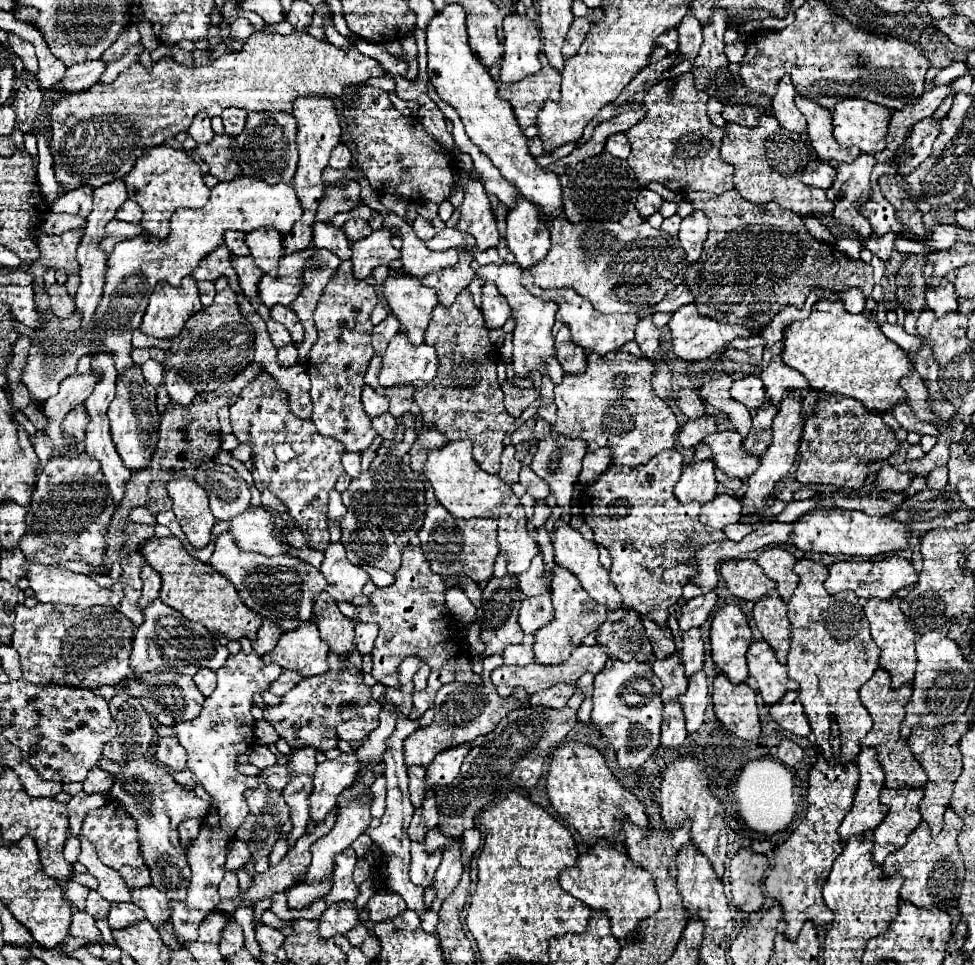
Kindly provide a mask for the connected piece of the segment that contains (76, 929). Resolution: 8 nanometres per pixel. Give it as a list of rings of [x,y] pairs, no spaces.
[[[79,910],[73,914],[73,922],[71,922],[69,934],[85,938],[87,942],[95,942],[95,940],[101,938],[99,928],[95,926],[95,920],[87,912],[79,912]]]

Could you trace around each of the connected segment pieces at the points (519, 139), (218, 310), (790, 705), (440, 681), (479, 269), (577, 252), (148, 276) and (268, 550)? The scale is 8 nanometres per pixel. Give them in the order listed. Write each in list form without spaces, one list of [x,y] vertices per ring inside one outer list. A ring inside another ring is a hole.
[[[447,4],[427,26],[427,56],[429,56],[429,80],[435,86],[441,100],[451,104],[461,116],[467,136],[491,162],[499,168],[501,176],[519,188],[519,192],[541,206],[545,216],[555,210],[563,210],[561,204],[561,182],[555,172],[543,170],[531,156],[527,136],[519,128],[507,100],[499,100],[497,82],[491,78],[487,68],[477,62],[469,48],[465,30],[465,10],[459,4]]]
[[[227,278],[215,280],[217,296],[213,304],[195,312],[183,326],[181,334],[171,338],[171,348],[165,354],[165,366],[173,364],[179,368],[179,374],[197,390],[207,392],[219,384],[233,380],[247,364],[253,362],[253,328],[247,324],[247,318],[239,312],[237,292],[229,286]]]
[[[795,690],[787,692],[777,704],[773,704],[769,714],[773,716],[773,720],[781,728],[785,728],[785,730],[789,730],[789,732],[793,732],[797,736],[809,736],[811,734],[809,720],[807,720],[807,716],[803,712],[801,700],[799,700]]]
[[[405,548],[403,550],[403,564],[395,572],[395,584],[385,588],[377,588],[369,596],[369,604],[359,608],[359,620],[363,622],[377,622],[379,636],[373,648],[373,678],[381,684],[395,686],[397,684],[397,666],[405,656],[419,656],[425,664],[431,666],[429,684],[423,692],[415,692],[415,706],[409,718],[419,718],[427,708],[431,708],[439,686],[449,682],[481,682],[481,676],[471,672],[469,652],[465,648],[461,628],[457,620],[447,618],[441,614],[445,604],[445,590],[447,586],[459,586],[465,590],[469,600],[479,608],[481,604],[481,588],[467,576],[461,580],[455,578],[441,578],[433,574],[429,562],[423,558],[421,548]],[[449,580],[449,582],[447,582]]]
[[[475,262],[473,266],[475,274],[479,280],[487,282],[495,282],[499,292],[503,296],[507,296],[511,310],[513,310],[513,320],[515,320],[515,332],[513,332],[513,370],[519,378],[525,378],[531,370],[541,370],[547,364],[547,372],[551,376],[551,380],[555,384],[561,382],[563,378],[563,368],[559,366],[559,362],[553,358],[553,336],[551,336],[551,326],[555,320],[555,302],[545,302],[537,296],[533,296],[523,284],[521,284],[521,276],[523,276],[523,268],[519,264],[501,264],[501,266],[479,266]]]
[[[559,216],[551,226],[551,250],[549,254],[525,270],[533,276],[535,286],[539,288],[561,288],[577,286],[579,294],[593,302],[593,308],[599,312],[635,312],[643,304],[657,304],[667,292],[683,282],[687,272],[685,252],[675,236],[669,236],[663,230],[651,228],[649,222],[641,222],[633,228],[623,228],[619,222],[581,222],[573,224],[567,218]]]
[[[237,176],[231,182],[219,182],[217,186],[211,188],[211,198],[209,202],[199,208],[199,210],[191,210],[191,208],[179,208],[173,214],[173,226],[171,226],[171,234],[167,236],[167,240],[157,240],[155,236],[143,232],[139,236],[135,236],[133,240],[123,240],[115,246],[115,250],[111,252],[109,260],[107,260],[107,274],[105,274],[105,290],[103,290],[103,298],[99,302],[97,308],[97,342],[103,344],[103,350],[115,352],[115,364],[119,370],[123,370],[125,366],[133,364],[131,360],[131,334],[135,328],[139,328],[141,318],[145,314],[147,308],[147,300],[155,288],[155,284],[159,280],[167,280],[169,284],[181,284],[181,280],[191,274],[199,262],[211,254],[217,246],[223,244],[223,234],[225,230],[241,230],[241,232],[251,232],[257,230],[261,226],[273,226],[279,234],[287,234],[291,230],[291,226],[299,220],[301,216],[301,202],[295,196],[295,190],[291,184],[287,182],[277,182],[277,184],[267,184],[265,180],[259,178],[249,178],[249,176]]]
[[[263,504],[249,506],[245,512],[235,516],[235,520],[229,520],[229,534],[235,536],[239,548],[247,552],[263,552],[271,556],[293,550],[293,546],[285,542],[287,534],[283,532],[281,516],[273,516],[273,512]]]

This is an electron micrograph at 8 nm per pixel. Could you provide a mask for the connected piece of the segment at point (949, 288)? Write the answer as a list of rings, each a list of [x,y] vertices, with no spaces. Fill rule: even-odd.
[[[925,265],[924,276],[927,280],[927,290],[925,301],[927,306],[935,312],[935,316],[943,316],[943,314],[949,314],[949,312],[957,312],[959,310],[959,304],[957,304],[957,294],[953,290],[953,278],[956,278],[958,269],[955,269],[939,284],[939,288],[931,288],[932,266]]]

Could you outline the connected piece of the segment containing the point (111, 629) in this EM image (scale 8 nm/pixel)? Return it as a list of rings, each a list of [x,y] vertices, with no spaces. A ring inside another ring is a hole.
[[[17,604],[13,628],[11,646],[19,652],[23,678],[37,686],[57,682],[95,690],[105,684],[113,686],[131,674],[129,656],[135,624],[117,608],[75,608],[61,604],[37,604],[25,608],[23,604]]]

